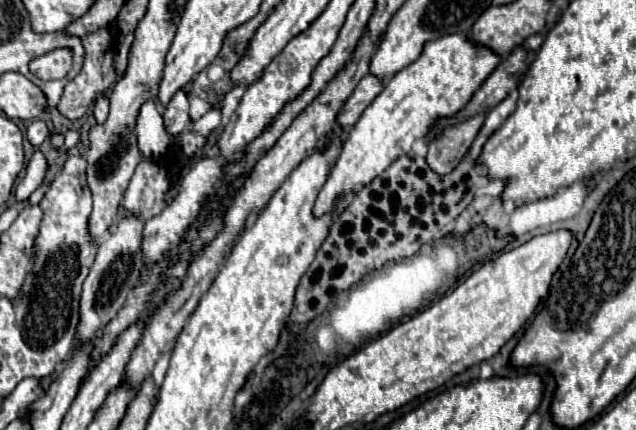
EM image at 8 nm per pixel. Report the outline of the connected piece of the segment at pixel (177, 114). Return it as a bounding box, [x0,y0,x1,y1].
[162,90,190,136]

